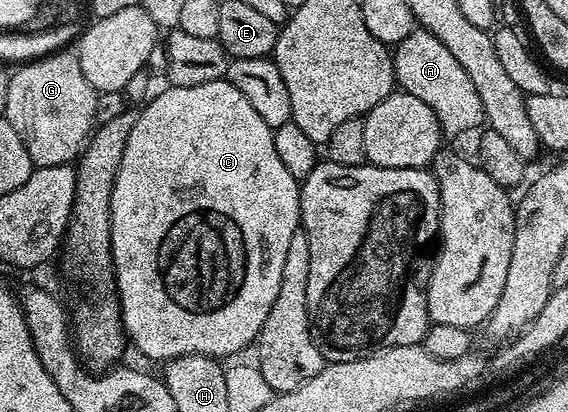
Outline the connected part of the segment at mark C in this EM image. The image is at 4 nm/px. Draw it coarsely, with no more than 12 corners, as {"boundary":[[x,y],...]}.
{"boundary":[[229,82],[140,107],[112,277],[145,358],[257,341],[299,179]]}

